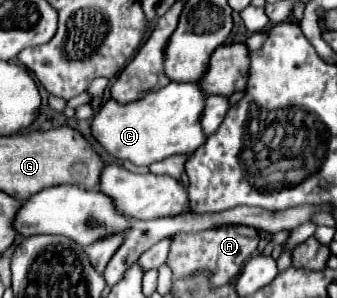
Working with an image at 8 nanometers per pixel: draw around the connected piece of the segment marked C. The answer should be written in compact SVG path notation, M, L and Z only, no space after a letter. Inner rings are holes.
M170 82L166 88L144 94L144 98L130 104L120 104L110 98L96 110L90 130L96 142L116 160L150 166L174 154L190 154L206 142L206 134L200 126L206 98L198 84L182 82Z

